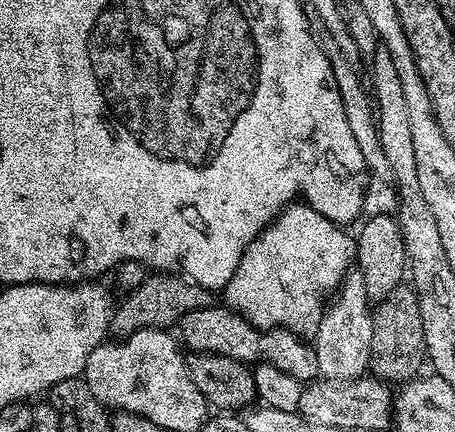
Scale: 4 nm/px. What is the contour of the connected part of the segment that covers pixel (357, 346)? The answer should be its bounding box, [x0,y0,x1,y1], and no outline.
[312,270,372,381]

